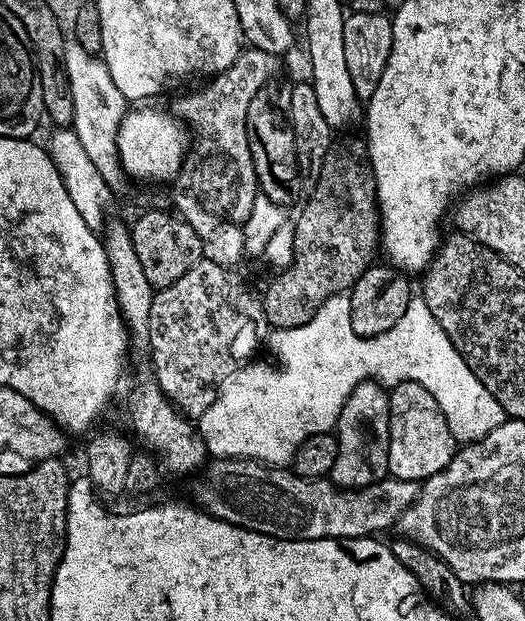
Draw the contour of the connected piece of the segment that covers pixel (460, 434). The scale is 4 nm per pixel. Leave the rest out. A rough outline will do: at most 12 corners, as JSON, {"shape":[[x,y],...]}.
{"shape":[[346,296],[275,329],[197,418],[212,458],[290,466],[353,387],[416,381],[456,442],[503,424],[422,296],[374,339]]}

